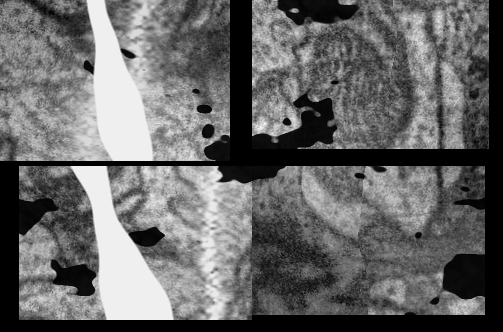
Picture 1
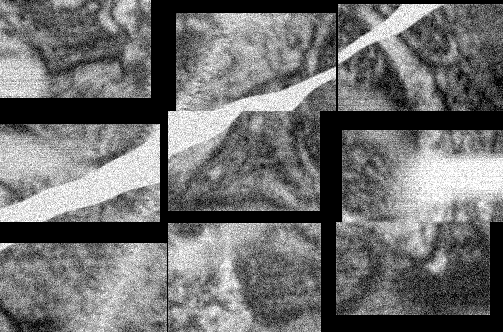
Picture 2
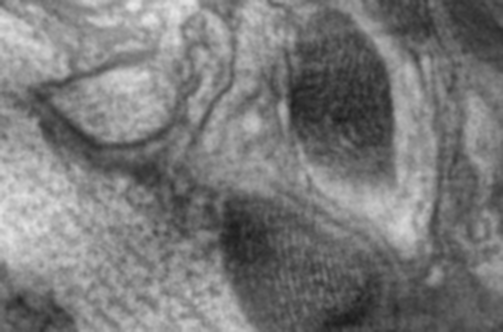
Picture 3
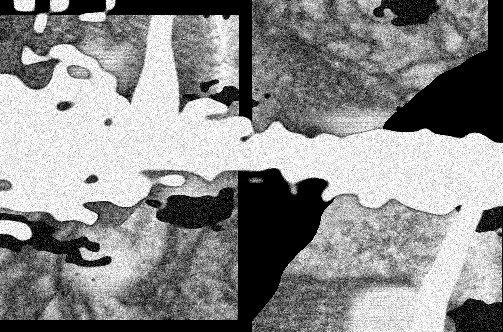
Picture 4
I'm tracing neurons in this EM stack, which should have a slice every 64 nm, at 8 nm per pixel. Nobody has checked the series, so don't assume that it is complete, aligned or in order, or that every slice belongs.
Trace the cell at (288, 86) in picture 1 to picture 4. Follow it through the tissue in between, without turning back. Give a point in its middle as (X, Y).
(346, 50)

